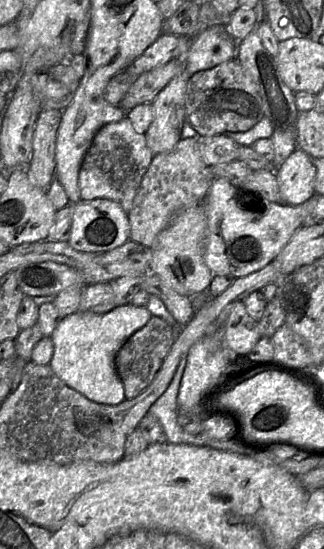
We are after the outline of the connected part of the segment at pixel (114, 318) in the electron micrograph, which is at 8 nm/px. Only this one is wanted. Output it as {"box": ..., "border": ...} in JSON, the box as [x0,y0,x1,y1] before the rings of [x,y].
{"box":[49,304,152,405],"border":[[[131,304],[118,306],[106,313],[76,312],[63,317],[50,339],[54,351],[49,363],[56,376],[89,400],[117,405],[125,399],[124,387],[115,368],[115,356],[123,343],[152,317],[146,307]]]}

